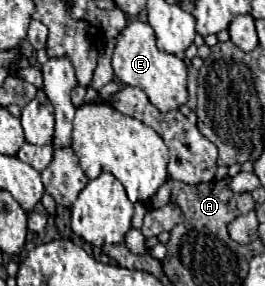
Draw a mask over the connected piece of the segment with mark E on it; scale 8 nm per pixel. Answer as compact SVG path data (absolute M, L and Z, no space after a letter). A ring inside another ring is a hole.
M132 22L118 36L118 44L114 48L112 66L116 78L126 86L136 86L146 92L150 102L158 110L176 110L188 102L188 70L182 58L174 54L160 52L156 48L156 36L148 22Z

